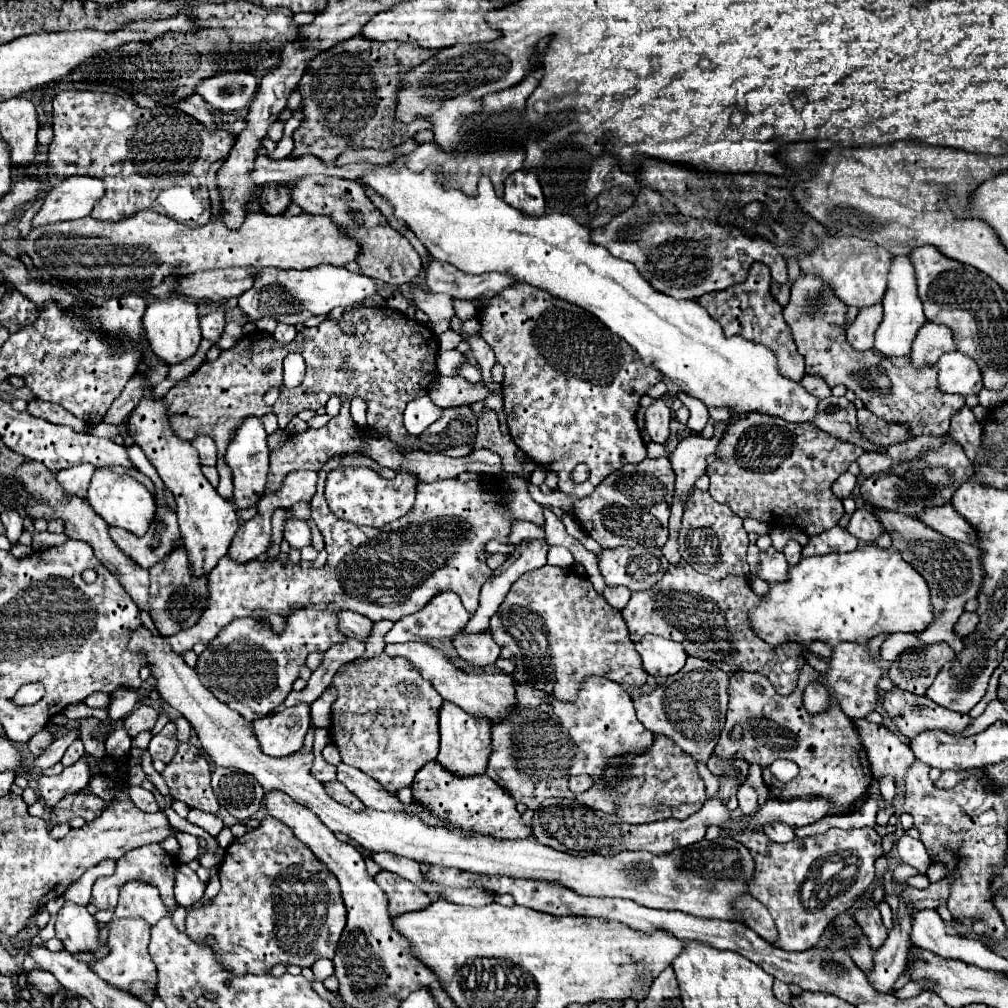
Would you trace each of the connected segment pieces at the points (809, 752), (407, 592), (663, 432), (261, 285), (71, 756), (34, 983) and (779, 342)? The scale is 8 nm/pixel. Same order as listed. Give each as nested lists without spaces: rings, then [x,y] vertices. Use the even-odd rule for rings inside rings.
[[[809,664],[803,666],[799,674],[799,686],[791,696],[779,696],[771,682],[761,674],[737,672],[731,674],[729,680],[729,708],[727,722],[721,732],[721,738],[715,746],[715,754],[721,760],[741,758],[751,764],[759,764],[763,768],[763,780],[769,792],[779,800],[791,800],[805,794],[827,796],[837,806],[853,806],[869,788],[873,776],[867,760],[867,752],[857,736],[853,720],[831,700],[829,708],[821,714],[809,714],[803,706],[805,686],[811,682],[825,682],[823,676],[813,670]],[[757,688],[761,690],[757,690]],[[739,724],[743,730],[741,740],[731,740],[729,732]],[[777,758],[791,760],[799,766],[799,774],[789,782],[779,782],[767,766]]]
[[[335,456],[331,458],[321,470],[319,470],[319,482],[317,482],[317,492],[311,500],[311,512],[313,512],[313,520],[317,524],[317,528],[321,528],[321,534],[325,538],[325,550],[329,554],[327,564],[321,570],[303,570],[299,564],[293,564],[289,560],[289,556],[285,552],[281,552],[277,558],[273,560],[253,560],[247,564],[237,564],[231,562],[227,556],[219,560],[217,568],[209,574],[209,602],[205,606],[205,614],[199,618],[199,622],[189,628],[183,630],[179,634],[167,636],[165,640],[171,644],[171,648],[181,654],[185,650],[191,650],[195,642],[203,642],[209,644],[217,632],[227,626],[231,620],[241,618],[241,616],[249,616],[249,618],[259,618],[261,610],[267,612],[275,612],[281,616],[291,614],[293,610],[301,610],[301,608],[319,608],[319,604],[333,604],[331,608],[337,610],[353,610],[357,614],[363,614],[367,618],[371,618],[373,622],[377,620],[391,620],[397,622],[403,616],[415,614],[417,610],[425,608],[429,604],[429,598],[433,598],[439,592],[451,590],[455,594],[459,594],[463,606],[473,612],[479,606],[479,592],[481,586],[491,578],[493,570],[479,562],[477,554],[485,550],[485,544],[489,540],[499,540],[503,544],[507,544],[507,538],[511,534],[511,522],[503,516],[505,512],[513,514],[519,520],[527,520],[533,522],[537,526],[545,524],[543,518],[543,508],[529,496],[527,492],[527,482],[521,478],[513,478],[507,482],[507,486],[503,486],[503,482],[497,482],[497,502],[485,502],[483,500],[483,490],[479,486],[479,482],[461,482],[457,478],[449,478],[449,480],[439,480],[433,484],[417,484],[417,500],[413,504],[413,508],[399,520],[393,520],[381,528],[367,528],[367,526],[359,526],[347,520],[339,520],[327,506],[325,502],[325,480],[327,474],[333,472],[335,468],[349,468],[349,466],[367,466],[371,470],[375,470],[379,476],[383,478],[395,478],[393,470],[379,466],[377,462],[373,462],[371,458],[365,456]]]
[[[659,398],[655,404],[651,404],[645,412],[645,430],[649,432],[651,440],[657,444],[665,444],[671,436],[669,432],[669,422],[671,422],[671,412],[667,404]]]
[[[315,266],[307,270],[257,270],[253,286],[239,296],[239,308],[253,320],[269,316],[285,324],[303,324],[311,316],[325,316],[329,310],[341,306],[351,308],[363,302],[367,296],[377,294],[373,280],[365,274],[349,272],[347,268]]]
[[[75,740],[69,748],[67,748],[67,752],[65,752],[65,756],[61,758],[61,764],[63,766],[71,766],[73,762],[77,762],[81,756],[85,754],[85,748],[83,748],[83,742],[81,740]]]
[[[33,970],[27,974],[27,984],[35,990],[39,990],[43,996],[51,998],[53,994],[57,994],[61,990],[61,984],[55,980],[55,976],[51,972],[45,970]]]
[[[757,262],[749,270],[749,278],[743,284],[731,286],[721,292],[721,326],[727,336],[743,336],[753,342],[759,342],[767,348],[771,348],[777,356],[779,370],[791,380],[801,380],[805,374],[805,358],[797,352],[795,342],[791,340],[791,330],[783,320],[783,308],[773,300],[771,292],[771,272],[765,264]]]

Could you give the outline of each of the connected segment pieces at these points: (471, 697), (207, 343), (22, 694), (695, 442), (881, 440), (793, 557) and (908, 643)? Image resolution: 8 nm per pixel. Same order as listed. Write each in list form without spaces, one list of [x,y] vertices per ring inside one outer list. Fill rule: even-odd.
[[[419,640],[405,642],[405,644],[387,644],[385,654],[407,658],[413,666],[419,668],[423,678],[429,680],[447,702],[461,706],[463,710],[467,710],[467,714],[473,714],[475,718],[487,718],[491,722],[501,722],[517,706],[513,678],[507,674],[499,674],[499,672],[495,672],[495,674],[483,674],[483,672],[481,674],[477,674],[477,672],[467,674],[467,672],[461,672],[443,656],[441,650],[437,650],[425,642],[419,642]]]
[[[203,340],[201,346],[199,346],[199,350],[197,350],[197,354],[195,354],[193,358],[169,366],[169,376],[167,376],[167,378],[169,378],[169,380],[183,380],[183,378],[187,378],[189,374],[193,374],[193,372],[205,362],[205,356],[207,356],[207,352],[209,352],[211,346],[213,346],[211,340]]]
[[[41,683],[25,684],[19,688],[19,692],[15,694],[15,704],[31,705],[38,702],[44,695],[45,689]]]
[[[741,414],[741,416],[733,416],[731,420],[725,420],[725,422],[717,422],[717,430],[715,430],[715,436],[713,438],[703,438],[703,436],[687,436],[683,438],[675,452],[671,454],[671,464],[673,464],[673,470],[675,470],[675,498],[679,498],[683,504],[687,504],[689,500],[689,494],[693,494],[695,490],[695,480],[701,478],[705,474],[705,458],[709,454],[715,454],[717,450],[717,444],[727,428],[727,424],[731,424],[733,420],[739,420],[739,418],[745,418],[747,414]]]
[[[861,408],[859,410],[859,432],[873,444],[879,446],[891,446],[891,444],[901,444],[911,438],[909,426],[885,422],[877,418],[873,412]]]
[[[789,540],[787,542],[787,546],[783,548],[783,554],[785,554],[785,558],[787,558],[787,562],[793,566],[793,564],[797,564],[799,560],[801,560],[801,544],[797,542],[797,540]]]
[[[889,634],[889,638],[881,644],[881,660],[893,660],[897,658],[903,650],[921,646],[921,640],[915,634]]]

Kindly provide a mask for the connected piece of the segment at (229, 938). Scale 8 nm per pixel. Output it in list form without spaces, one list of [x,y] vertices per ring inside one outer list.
[[[267,816],[265,820],[261,820],[261,826],[255,830],[249,830],[247,834],[243,834],[241,838],[235,838],[227,848],[225,848],[225,858],[223,864],[219,866],[219,878],[221,878],[221,890],[219,894],[211,900],[209,906],[205,906],[203,910],[191,908],[187,912],[187,934],[193,938],[193,942],[201,942],[207,944],[207,938],[213,936],[215,942],[211,944],[213,950],[217,950],[217,962],[221,962],[221,966],[225,966],[225,970],[229,970],[235,976],[245,976],[245,974],[269,974],[271,968],[275,964],[283,964],[283,966],[299,966],[299,968],[311,968],[319,958],[333,958],[339,936],[345,928],[345,904],[341,898],[341,888],[337,878],[333,876],[333,872],[329,872],[329,868],[322,862],[319,862],[317,856],[307,848],[283,822],[275,820],[273,816]]]

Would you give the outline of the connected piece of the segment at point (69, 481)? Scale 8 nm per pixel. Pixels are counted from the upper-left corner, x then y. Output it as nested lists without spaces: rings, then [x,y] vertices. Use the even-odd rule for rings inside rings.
[[[79,464],[79,466],[57,472],[57,480],[59,480],[59,484],[63,486],[63,490],[67,494],[71,492],[71,494],[77,494],[79,498],[85,498],[89,482],[93,478],[93,470],[95,470],[95,466]]]

